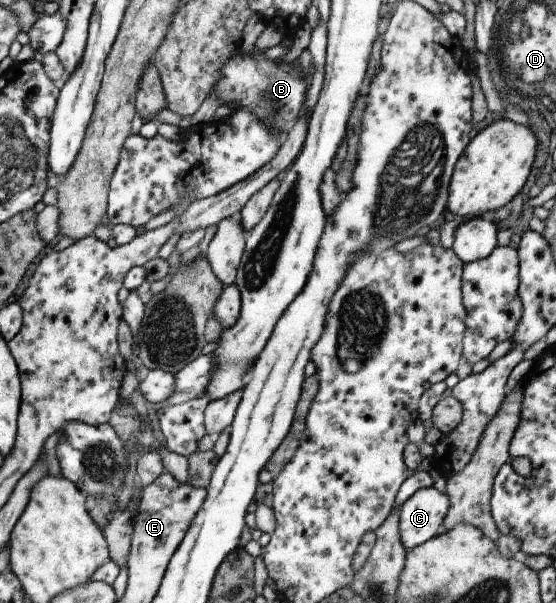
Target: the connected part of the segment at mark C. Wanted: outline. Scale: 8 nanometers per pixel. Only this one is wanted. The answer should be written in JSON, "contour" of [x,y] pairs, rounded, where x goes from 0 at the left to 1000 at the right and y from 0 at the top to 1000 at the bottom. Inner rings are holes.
{"contour":[[[777,804],[748,813],[718,839],[716,881],[730,912],[764,900],[790,884],[808,844],[808,828]]]}

